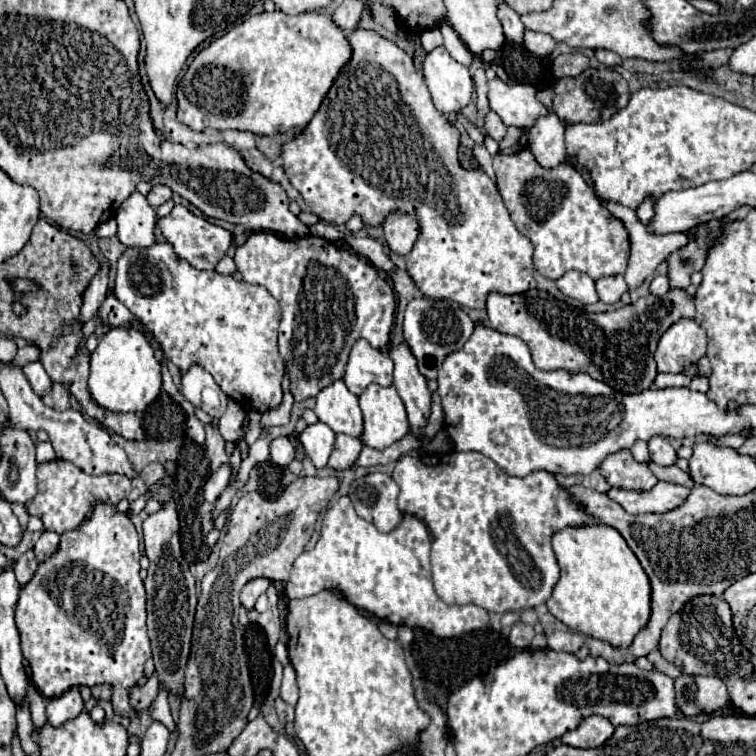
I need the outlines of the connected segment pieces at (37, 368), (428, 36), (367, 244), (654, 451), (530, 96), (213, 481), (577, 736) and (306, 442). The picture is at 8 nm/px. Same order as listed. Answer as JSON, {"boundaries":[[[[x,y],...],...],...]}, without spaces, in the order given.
{"boundaries":[[[[40,362],[26,364],[26,366],[24,366],[24,374],[26,374],[28,382],[32,384],[32,388],[34,388],[34,392],[36,392],[38,396],[44,396],[44,394],[50,390],[52,380],[48,378],[48,374],[46,374],[46,370],[44,370],[44,366],[42,366]]],[[[432,28],[432,30],[426,30],[424,34],[422,34],[422,48],[426,50],[426,52],[432,52],[436,46],[440,46],[442,44],[442,34],[440,34],[440,30],[438,28]]],[[[348,236],[348,244],[350,244],[350,248],[352,248],[356,254],[368,258],[376,268],[380,268],[380,270],[384,270],[384,272],[394,270],[392,260],[390,260],[388,254],[384,252],[382,244],[378,244],[376,240],[372,240],[372,238],[368,238],[368,236],[366,236],[366,238]]],[[[664,436],[650,438],[648,448],[650,448],[650,460],[654,460],[658,466],[672,466],[678,460],[676,450],[670,446],[670,442]]],[[[500,78],[488,82],[490,108],[502,118],[506,126],[516,126],[520,130],[532,128],[538,118],[550,112],[550,108],[544,106],[536,94],[536,88],[530,84],[508,86]]],[[[222,466],[218,468],[204,484],[204,500],[214,504],[218,500],[218,496],[222,494],[222,490],[228,486],[228,478],[230,478],[230,466]]],[[[590,716],[586,718],[576,730],[566,732],[562,742],[574,748],[596,748],[602,746],[614,734],[614,726],[604,716]]],[[[322,422],[308,426],[300,434],[300,442],[306,450],[306,456],[312,460],[312,464],[316,468],[326,468],[328,458],[330,458],[332,448],[334,448],[334,436],[336,434]]]]}

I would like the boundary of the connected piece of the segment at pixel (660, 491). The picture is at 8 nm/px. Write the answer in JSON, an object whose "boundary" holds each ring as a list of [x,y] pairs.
{"boundary":[[[658,482],[650,492],[610,488],[606,494],[630,514],[646,514],[646,512],[668,512],[680,506],[688,498],[690,488],[670,482]]]}

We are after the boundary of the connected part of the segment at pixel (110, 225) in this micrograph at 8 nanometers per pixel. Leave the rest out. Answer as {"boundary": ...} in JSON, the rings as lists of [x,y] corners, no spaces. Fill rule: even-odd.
{"boundary":[[[110,218],[110,220],[102,222],[102,224],[94,230],[94,234],[96,234],[98,238],[110,238],[110,236],[114,236],[114,234],[116,234],[116,220]]]}

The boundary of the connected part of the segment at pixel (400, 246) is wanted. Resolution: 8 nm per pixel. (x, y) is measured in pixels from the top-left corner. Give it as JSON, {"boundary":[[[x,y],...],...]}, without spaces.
{"boundary":[[[400,212],[388,214],[382,228],[384,228],[388,248],[402,256],[406,256],[412,250],[416,238],[420,234],[420,222],[416,222],[416,218],[412,218],[412,214],[400,214]]]}

